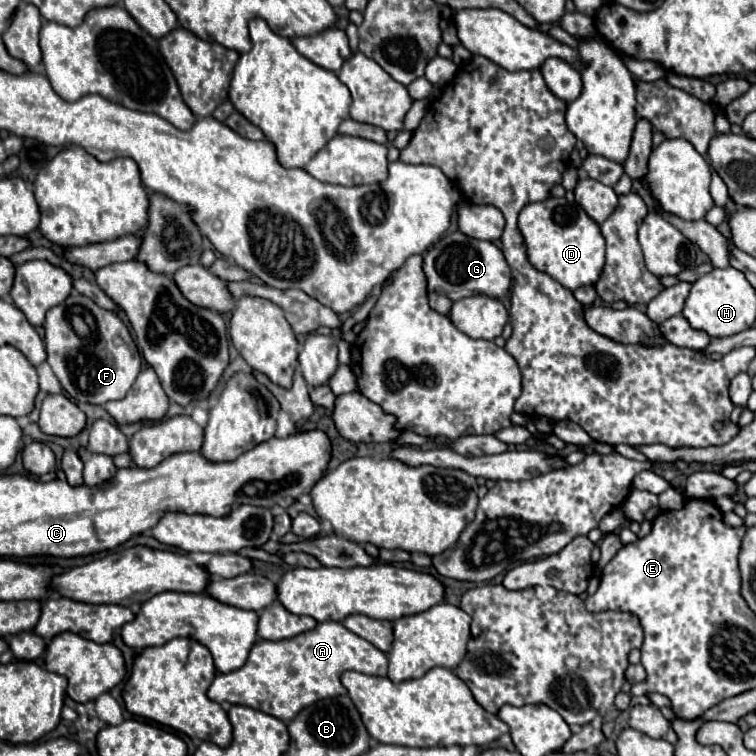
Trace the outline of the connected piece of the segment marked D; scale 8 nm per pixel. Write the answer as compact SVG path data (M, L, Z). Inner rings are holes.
M547 198L537 204L527 204L519 212L517 226L527 248L527 258L535 270L549 274L569 290L597 282L605 266L605 240L599 224L593 222L577 202Z

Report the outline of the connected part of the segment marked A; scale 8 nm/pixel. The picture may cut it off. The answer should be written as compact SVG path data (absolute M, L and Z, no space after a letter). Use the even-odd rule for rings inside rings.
M321 622L313 630L287 640L255 642L245 666L229 674L217 674L207 696L219 704L251 706L289 722L305 706L345 694L339 678L347 670L387 676L387 656L361 636L349 632L341 622Z

